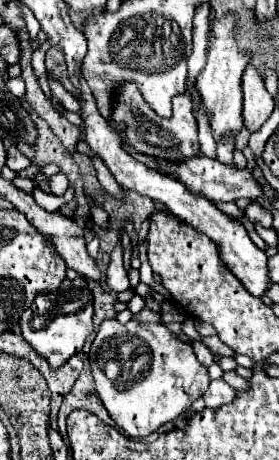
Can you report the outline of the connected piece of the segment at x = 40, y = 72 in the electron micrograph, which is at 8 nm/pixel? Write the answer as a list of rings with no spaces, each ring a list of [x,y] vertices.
[[[45,41],[43,45],[39,45],[39,51],[33,53],[33,71],[35,71],[37,79],[41,79],[41,77],[47,75],[47,71],[45,71],[45,51],[47,49],[49,49],[49,43]]]

